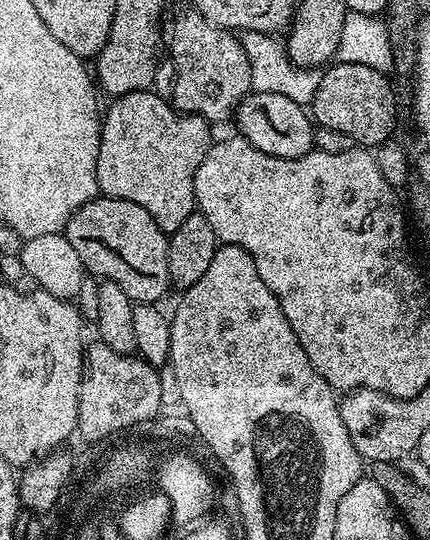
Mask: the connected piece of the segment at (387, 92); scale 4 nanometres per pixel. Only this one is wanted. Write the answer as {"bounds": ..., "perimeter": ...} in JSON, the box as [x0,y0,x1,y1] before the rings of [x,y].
{"bounds":[310,62,396,149],"perimeter":[[[333,62],[321,74],[312,98],[310,114],[313,120],[326,129],[346,133],[353,144],[365,149],[375,149],[391,140],[396,127],[396,91],[388,77],[370,65]]]}

